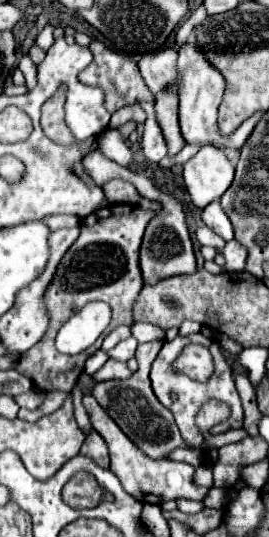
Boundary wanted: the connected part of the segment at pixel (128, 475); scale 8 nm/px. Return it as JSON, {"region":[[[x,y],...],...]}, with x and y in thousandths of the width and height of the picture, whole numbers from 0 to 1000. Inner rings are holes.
{"region":[[[316,736],[309,754],[316,754],[323,773],[338,777],[346,799],[398,825],[405,851],[413,851],[413,877],[442,888],[457,911],[480,922],[494,922],[509,933],[528,937],[606,937],[606,933],[643,933],[665,926],[755,933],[755,926],[770,922],[777,911],[717,899],[717,881],[725,881],[717,866],[658,862],[658,858],[628,858],[628,855],[561,855],[561,851],[532,847],[524,840],[509,840],[502,825],[487,825],[487,818],[472,818],[472,810],[435,795],[435,788],[368,758],[368,750],[353,750],[346,736]]]}

